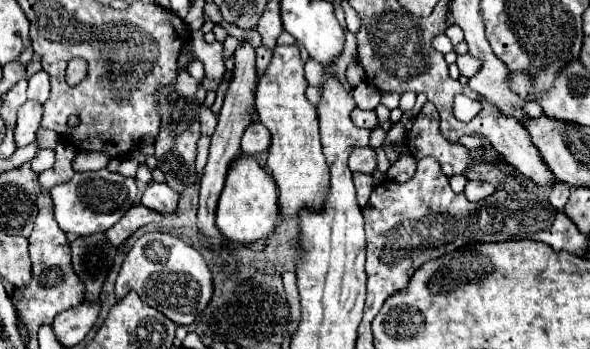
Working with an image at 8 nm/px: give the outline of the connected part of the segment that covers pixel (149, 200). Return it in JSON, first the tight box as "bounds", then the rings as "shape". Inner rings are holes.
{"bounds":[141,181,179,217],"shape":[[[155,181],[149,183],[147,191],[141,197],[141,203],[145,207],[155,209],[163,217],[177,215],[177,201],[179,201],[179,193],[173,193],[173,189],[169,189],[163,183],[155,183]]]}

